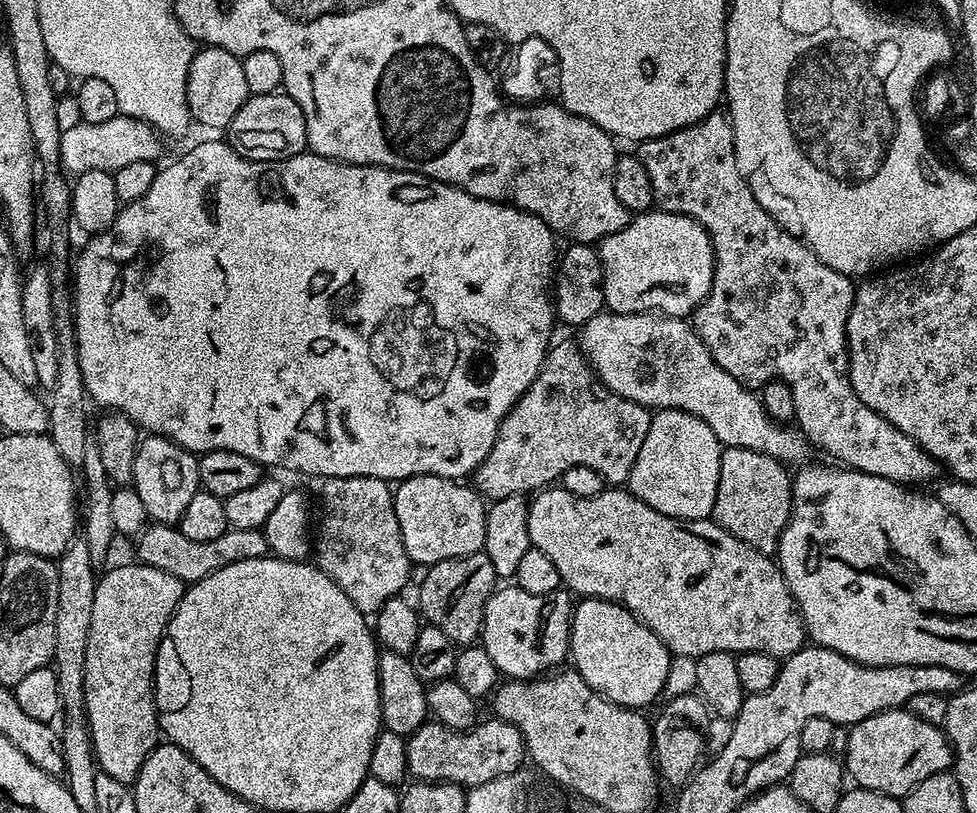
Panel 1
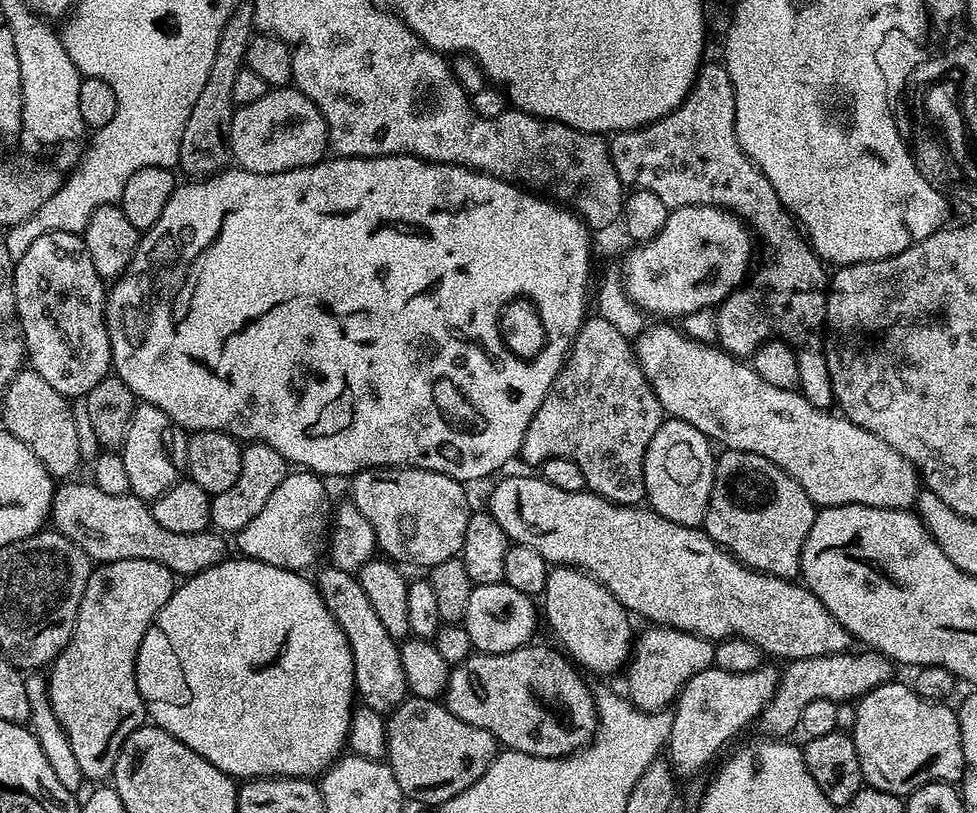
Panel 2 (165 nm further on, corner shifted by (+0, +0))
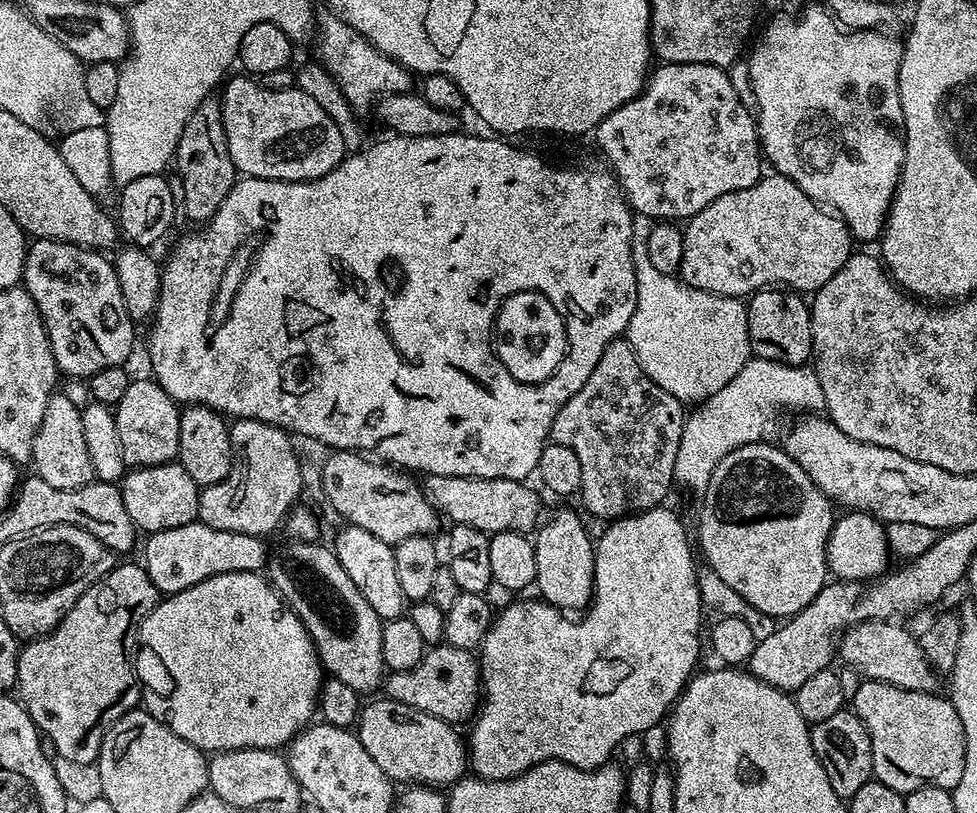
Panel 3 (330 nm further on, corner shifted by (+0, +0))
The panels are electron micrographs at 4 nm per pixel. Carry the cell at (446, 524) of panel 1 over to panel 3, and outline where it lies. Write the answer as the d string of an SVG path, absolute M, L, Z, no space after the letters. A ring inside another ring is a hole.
M333 451L332 456L324 464L324 496L332 503L332 508L344 519L344 522L358 526L362 530L370 530L374 538L382 538L382 542L393 546L401 544L406 538L415 536L432 536L435 533L438 513L423 491L407 480L409 477L403 471L377 462L367 455L358 452Z

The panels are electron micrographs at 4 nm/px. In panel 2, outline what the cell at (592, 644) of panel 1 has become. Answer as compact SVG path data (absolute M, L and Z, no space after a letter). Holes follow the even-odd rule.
M567 566L553 567L542 593L542 612L548 615L549 626L560 635L563 651L581 669L602 674L616 672L620 667L621 671L629 663L634 651L630 613L604 584L587 572Z

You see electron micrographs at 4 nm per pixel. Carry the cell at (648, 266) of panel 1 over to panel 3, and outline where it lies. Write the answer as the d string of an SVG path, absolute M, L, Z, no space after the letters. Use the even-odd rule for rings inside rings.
M779 174L761 175L760 181L749 188L739 188L730 194L722 194L718 198L714 198L714 202L710 202L710 206L706 206L700 212L696 212L683 225L684 234L684 257L680 263L679 279L684 281L690 287L697 288L702 291L710 291L716 295L733 296L737 298L748 298L753 293L759 292L760 289L767 289L769 286L783 286L788 290L795 290L801 294L815 294L822 286L826 286L826 282L830 282L830 278L834 278L834 274L838 274L838 270L842 270L842 266L853 255L854 241L851 232L848 231L844 221L837 218L831 211L825 210L816 201L809 198L797 184L790 182L790 178Z

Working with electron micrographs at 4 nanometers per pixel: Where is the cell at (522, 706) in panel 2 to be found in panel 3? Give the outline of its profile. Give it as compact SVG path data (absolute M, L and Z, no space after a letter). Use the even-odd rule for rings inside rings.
M447 642L429 647L423 658L410 670L388 672L382 684L387 699L406 702L414 710L434 714L434 718L459 725L459 720L471 721L478 711L478 693L481 691L478 660L469 649L453 648Z

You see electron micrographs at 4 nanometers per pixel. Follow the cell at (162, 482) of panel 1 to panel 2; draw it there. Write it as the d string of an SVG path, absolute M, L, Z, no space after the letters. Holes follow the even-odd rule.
M137 403L130 430L126 430L126 438L122 455L126 462L126 475L130 478L130 493L145 502L157 500L166 494L181 479L182 468L176 465L186 461L188 436L185 429L179 428L158 406L153 404Z

